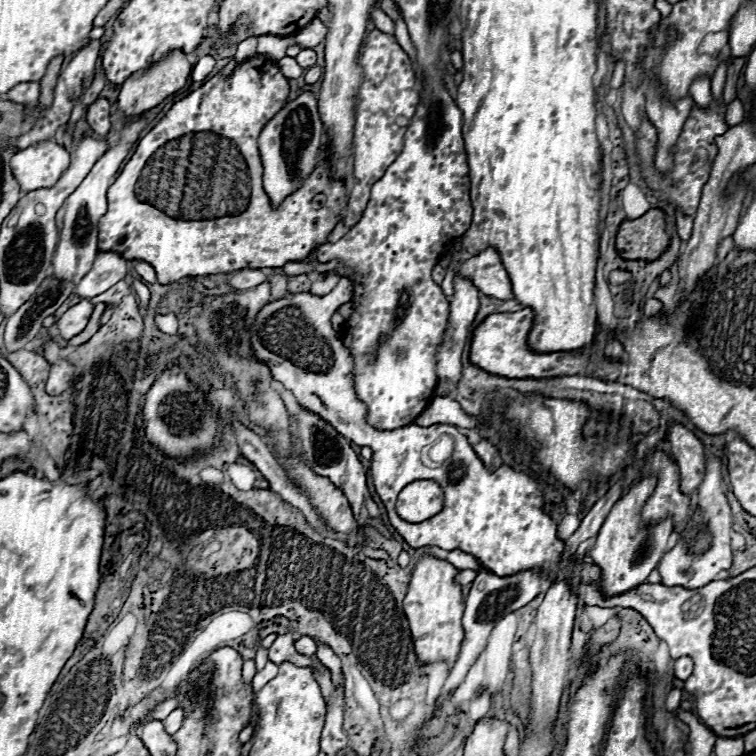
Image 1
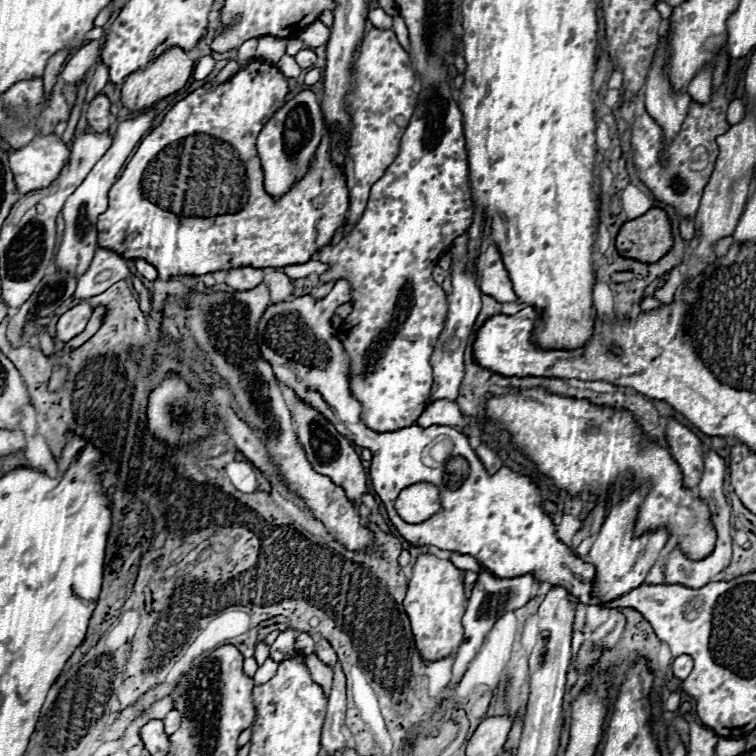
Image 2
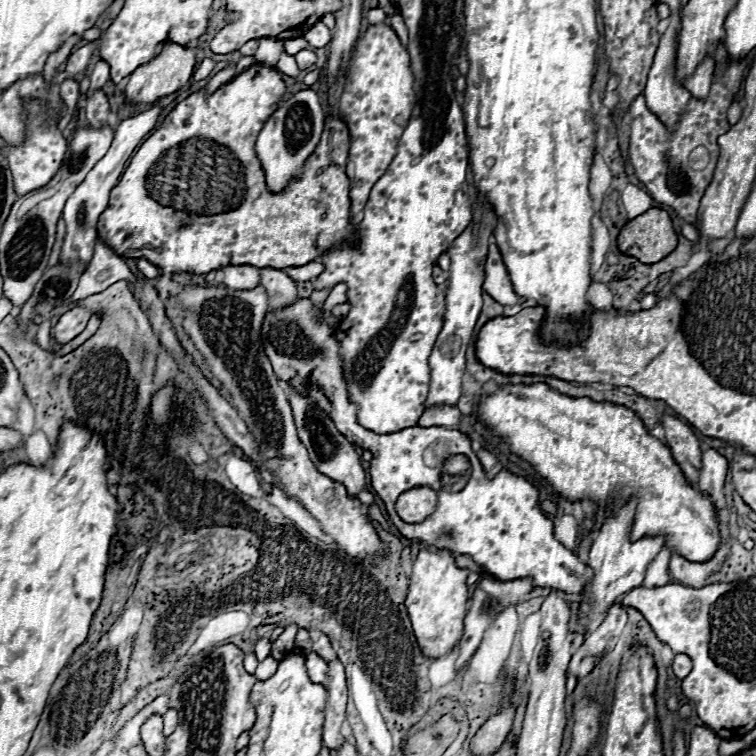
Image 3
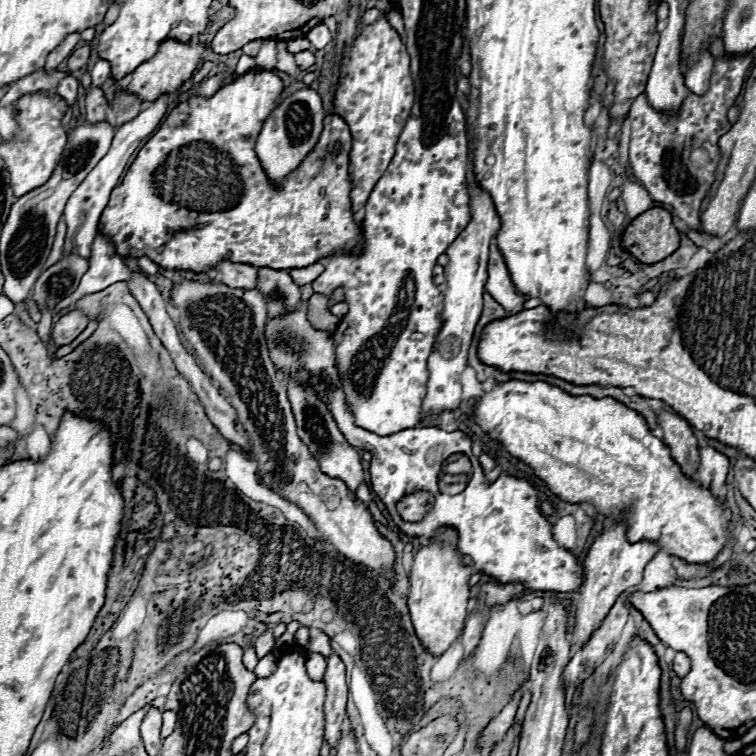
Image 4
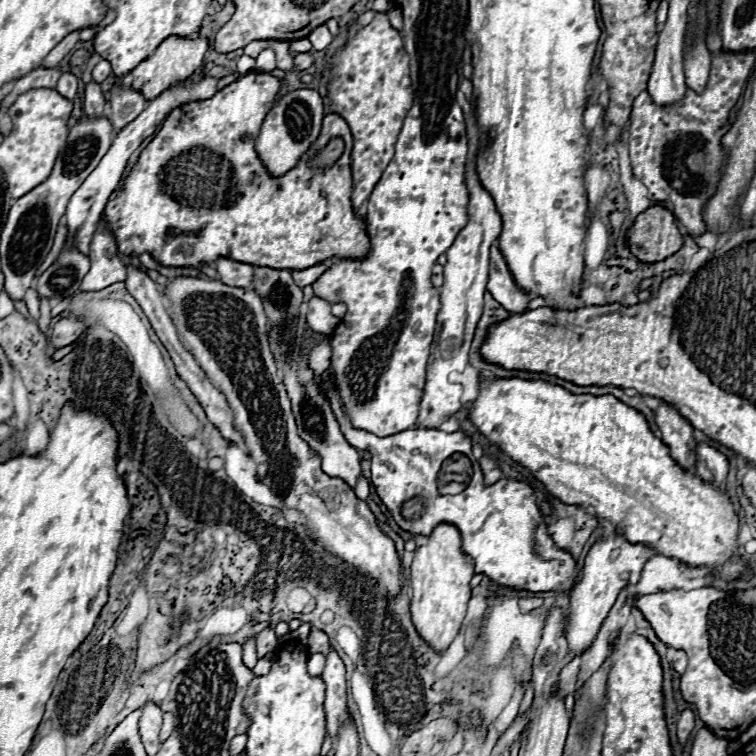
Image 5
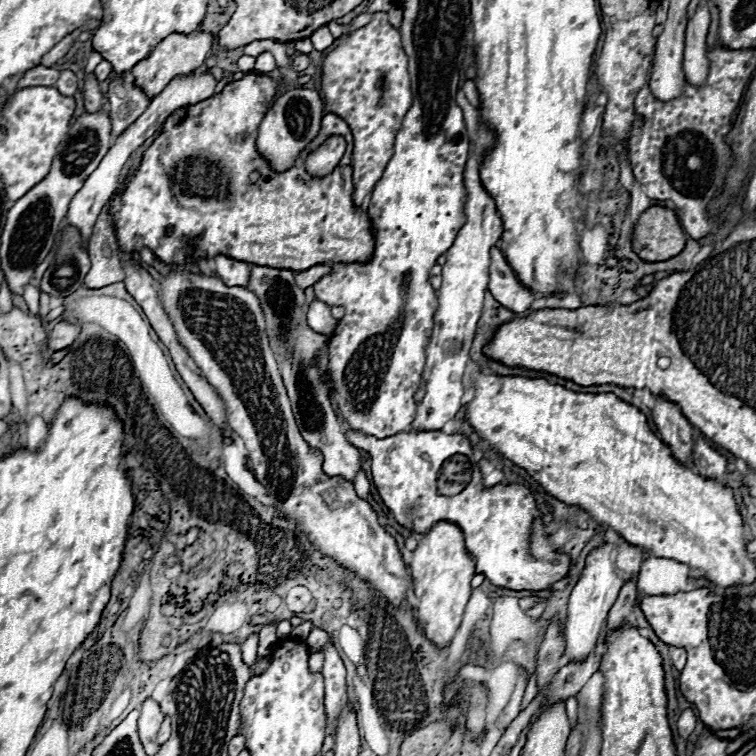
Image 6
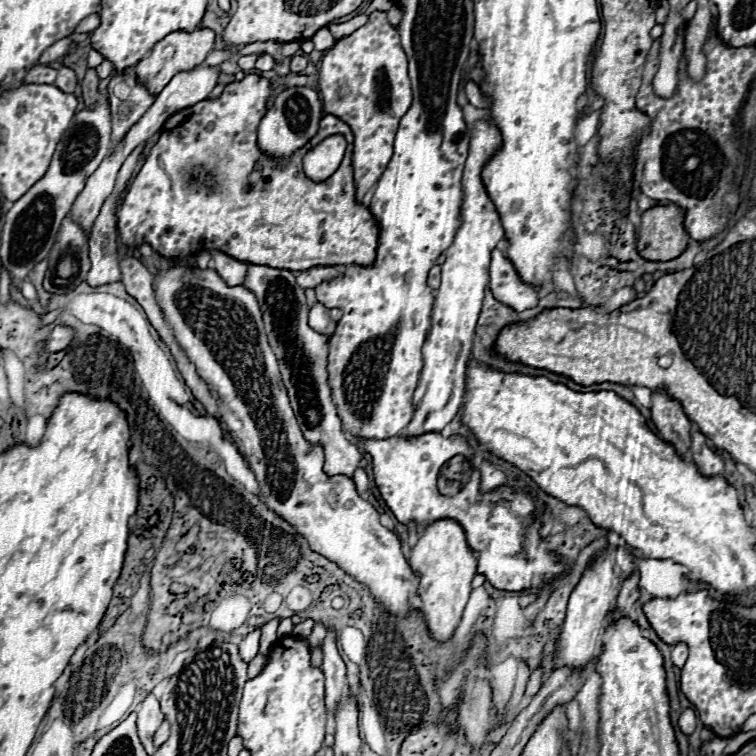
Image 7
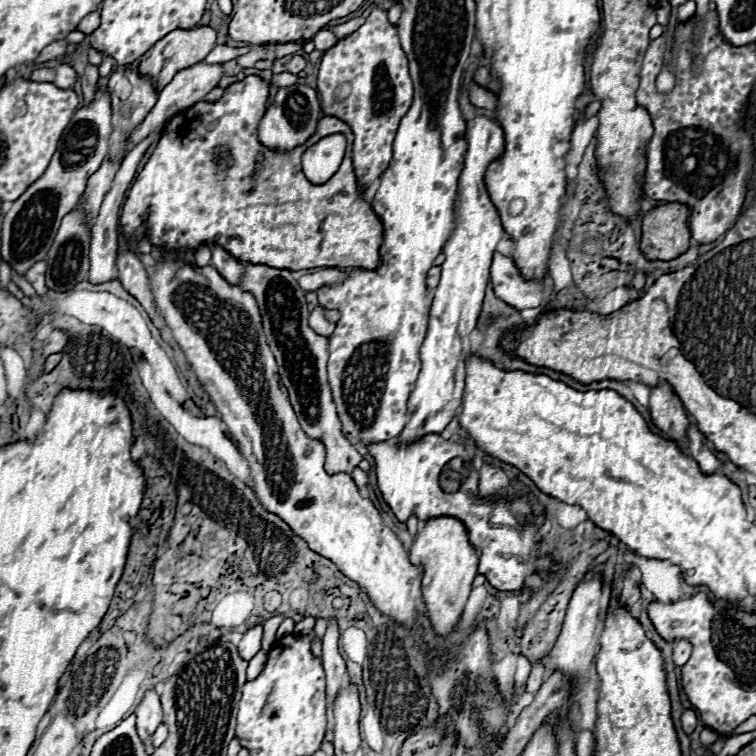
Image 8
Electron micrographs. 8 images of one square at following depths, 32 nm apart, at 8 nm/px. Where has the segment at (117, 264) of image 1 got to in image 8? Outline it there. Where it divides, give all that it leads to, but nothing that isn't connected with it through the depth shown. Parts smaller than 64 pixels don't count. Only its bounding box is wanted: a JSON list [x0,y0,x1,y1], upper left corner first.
[88,128,162,284]

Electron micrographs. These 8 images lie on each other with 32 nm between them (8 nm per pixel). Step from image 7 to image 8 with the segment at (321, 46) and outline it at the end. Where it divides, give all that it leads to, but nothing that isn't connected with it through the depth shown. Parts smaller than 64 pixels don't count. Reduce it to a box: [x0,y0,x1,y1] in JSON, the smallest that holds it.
[314,30,336,50]

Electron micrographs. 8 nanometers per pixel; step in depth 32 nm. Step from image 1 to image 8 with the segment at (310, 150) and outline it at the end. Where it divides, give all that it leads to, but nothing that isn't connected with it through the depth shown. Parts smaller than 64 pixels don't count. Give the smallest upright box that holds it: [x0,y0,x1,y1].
[258,84,322,152]

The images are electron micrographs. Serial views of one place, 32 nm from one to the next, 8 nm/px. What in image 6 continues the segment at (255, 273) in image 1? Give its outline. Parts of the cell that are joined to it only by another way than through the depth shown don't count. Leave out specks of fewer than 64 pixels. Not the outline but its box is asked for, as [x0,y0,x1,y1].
[214,256,252,286]

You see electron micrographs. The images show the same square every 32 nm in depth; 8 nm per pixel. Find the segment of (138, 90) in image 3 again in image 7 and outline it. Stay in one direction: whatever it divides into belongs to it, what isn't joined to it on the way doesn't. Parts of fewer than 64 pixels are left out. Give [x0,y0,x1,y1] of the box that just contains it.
[134,30,216,94]

